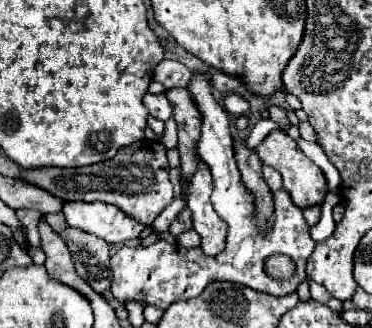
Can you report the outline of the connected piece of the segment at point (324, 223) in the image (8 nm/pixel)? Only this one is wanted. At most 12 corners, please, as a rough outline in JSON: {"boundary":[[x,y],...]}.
{"boundary":[[336,192],[328,194],[322,204],[320,222],[310,228],[316,242],[332,236],[334,218],[332,208],[340,202]]}

